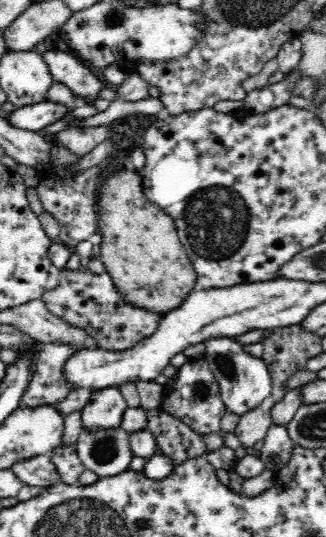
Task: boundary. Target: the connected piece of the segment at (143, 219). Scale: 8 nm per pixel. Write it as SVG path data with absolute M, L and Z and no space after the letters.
M130 165L127 168L113 169L113 171L100 186L97 204L97 231L103 239L100 245L100 260L106 272L112 277L116 289L122 293L127 302L135 308L164 316L173 309L179 308L192 292L192 287L197 281L195 268L179 240L174 219L146 199L143 179L139 172Z

